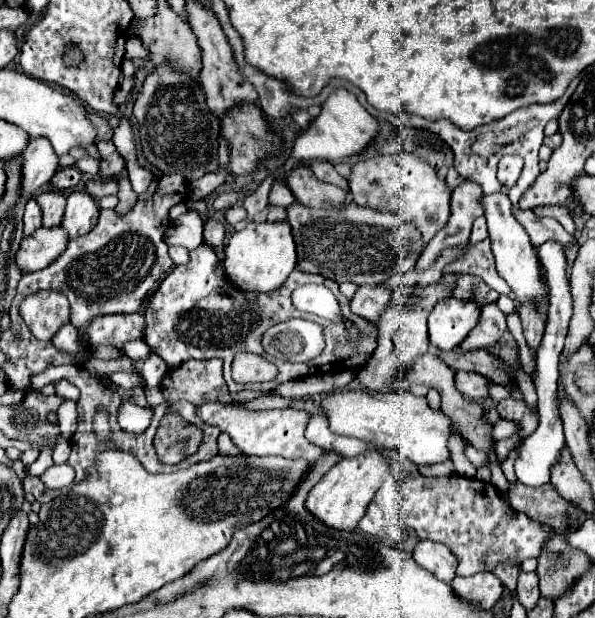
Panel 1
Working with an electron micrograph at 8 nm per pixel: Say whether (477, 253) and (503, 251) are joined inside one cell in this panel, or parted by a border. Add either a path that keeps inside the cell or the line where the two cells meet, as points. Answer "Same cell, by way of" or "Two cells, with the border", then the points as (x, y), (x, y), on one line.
Two cells, with the border (489, 238), (492, 242), (491, 248), (495, 259), (497, 276), (508, 283), (521, 306)

